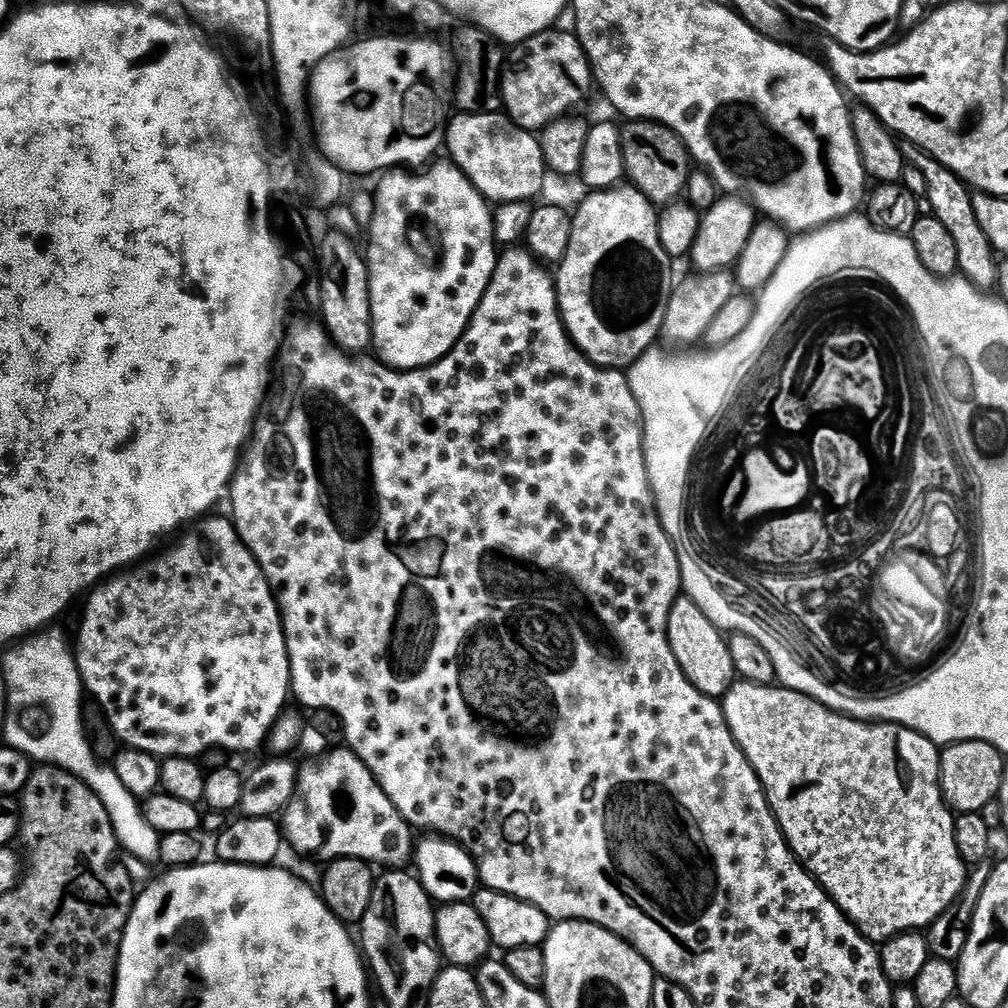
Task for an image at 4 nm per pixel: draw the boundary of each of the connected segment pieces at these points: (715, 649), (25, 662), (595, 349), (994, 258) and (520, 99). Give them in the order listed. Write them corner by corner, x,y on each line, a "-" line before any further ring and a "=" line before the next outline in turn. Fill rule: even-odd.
680,595
674,602
670,610
668,619
668,637
670,638
670,650
674,650
674,658
678,658
678,666
682,666
682,674
691,684
702,694
713,698
722,698
732,689
734,681
737,679
734,670
734,661
730,658
730,650
725,633
719,632
694,606
694,602
689,596
=
52,626
9,647
3,656
2,679
7,682
9,690
8,718
2,724
4,736
8,739
5,740
7,747
25,752
33,762
61,768
86,782
90,790
102,798
102,806
106,806
106,814
110,814
121,849
136,860
155,865
160,858
160,833
150,826
150,822
146,822
137,796
122,786
112,767
97,760
88,744
80,700
82,681
70,636
=
631,186
589,191
572,216
570,246
559,261
560,269
554,272
556,297
572,343
601,368
627,370
659,341
656,339
661,339
666,306
670,306
674,287
674,260
662,246
659,224
660,217
652,201
=
904,142
900,149
905,161
911,167
922,170
922,178
926,178
926,203
932,207
929,208
931,215
936,216
938,222
942,222
942,226
946,226
946,230
950,230
950,235
954,237
954,243
958,246
959,275
970,281
975,288
995,289
998,284
998,256
992,251
986,234
982,234
982,226
978,226
969,185
918,146
=
556,31
539,32
537,36
515,45
507,53
500,78
503,111
519,128
525,128
533,134
579,109
576,107
594,88
592,65
588,62
588,55
580,45
580,40
571,31

